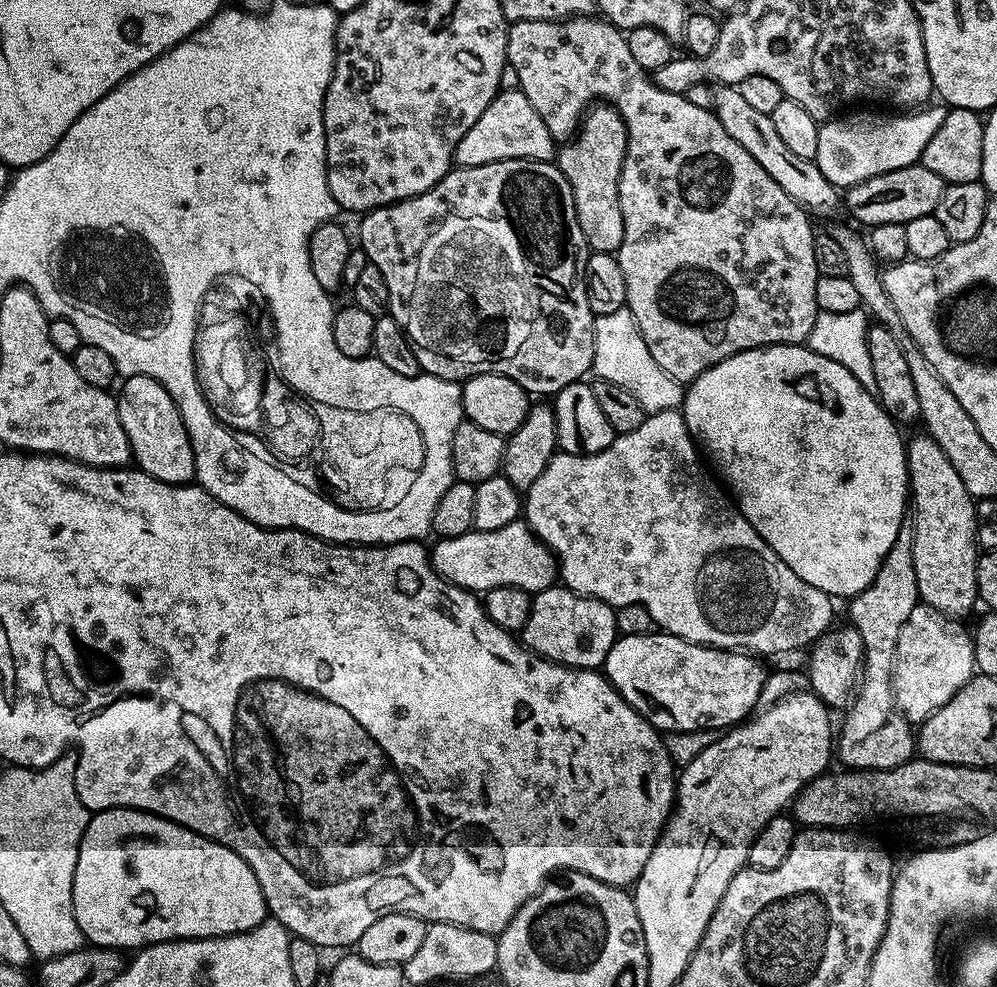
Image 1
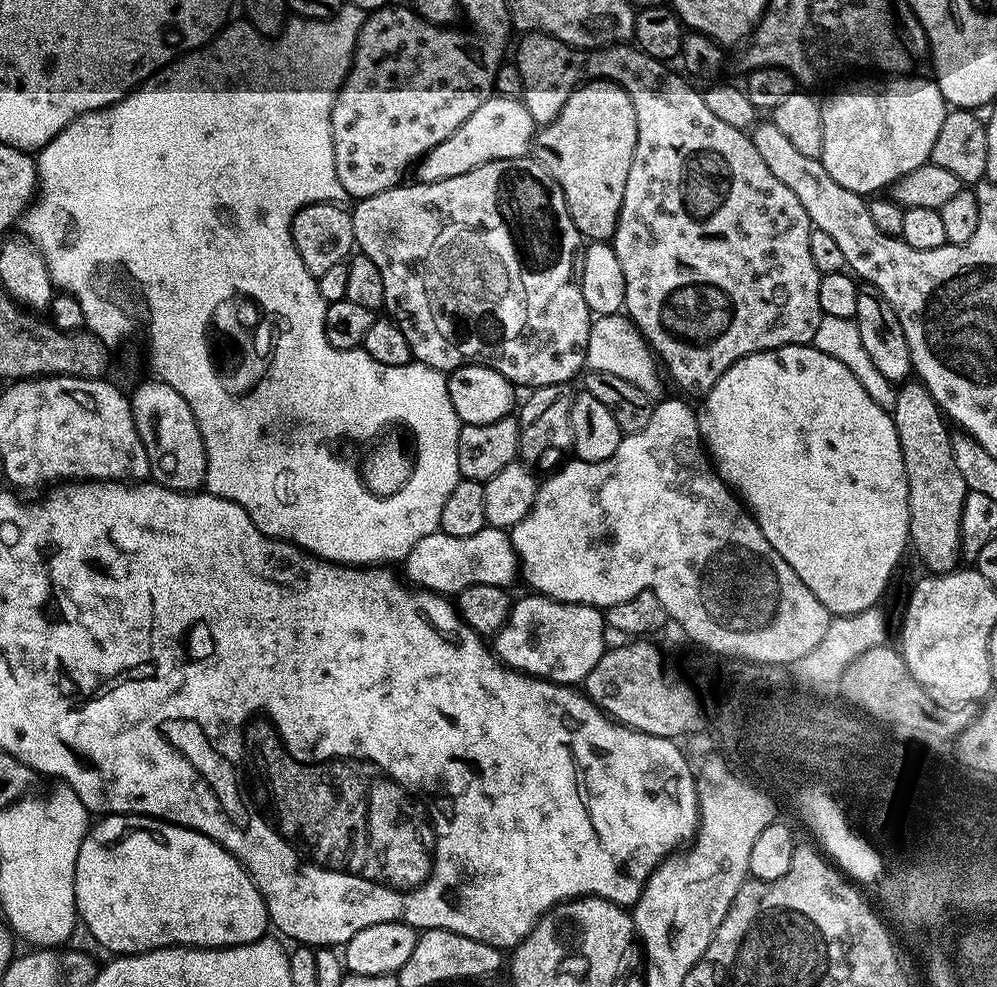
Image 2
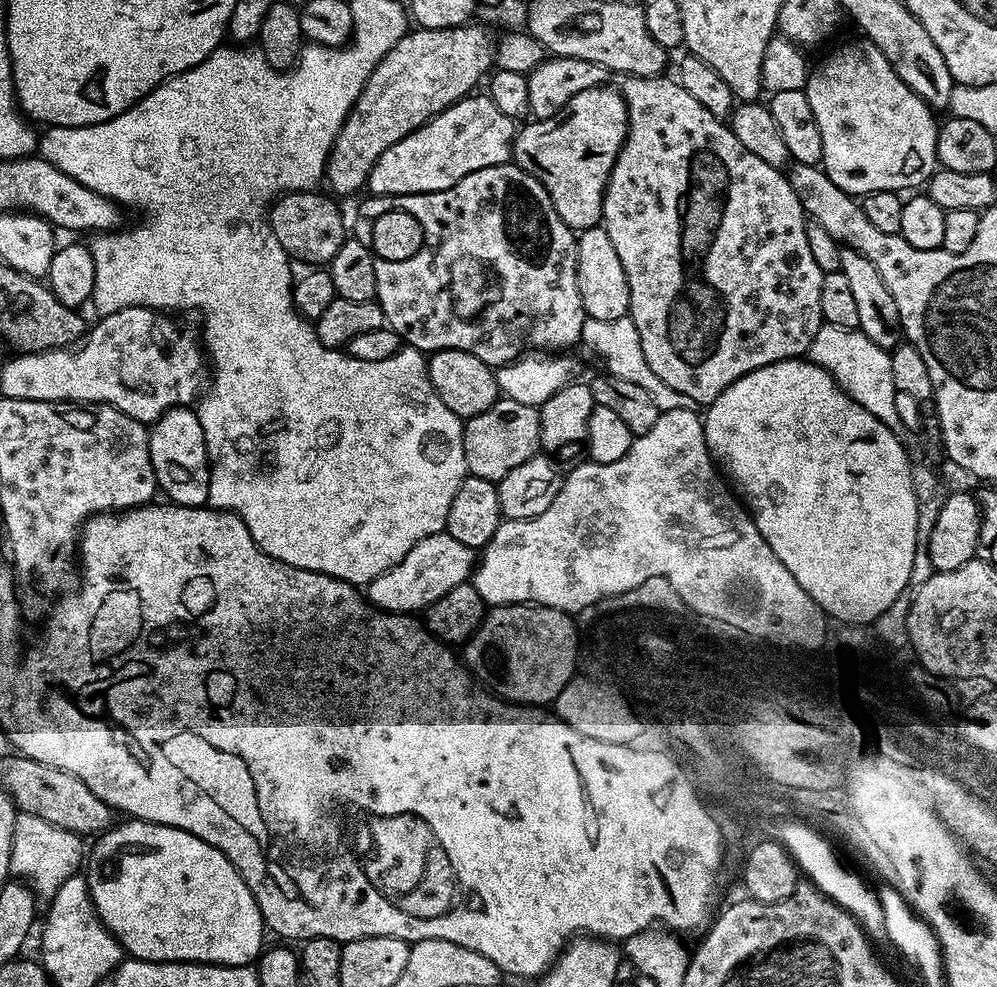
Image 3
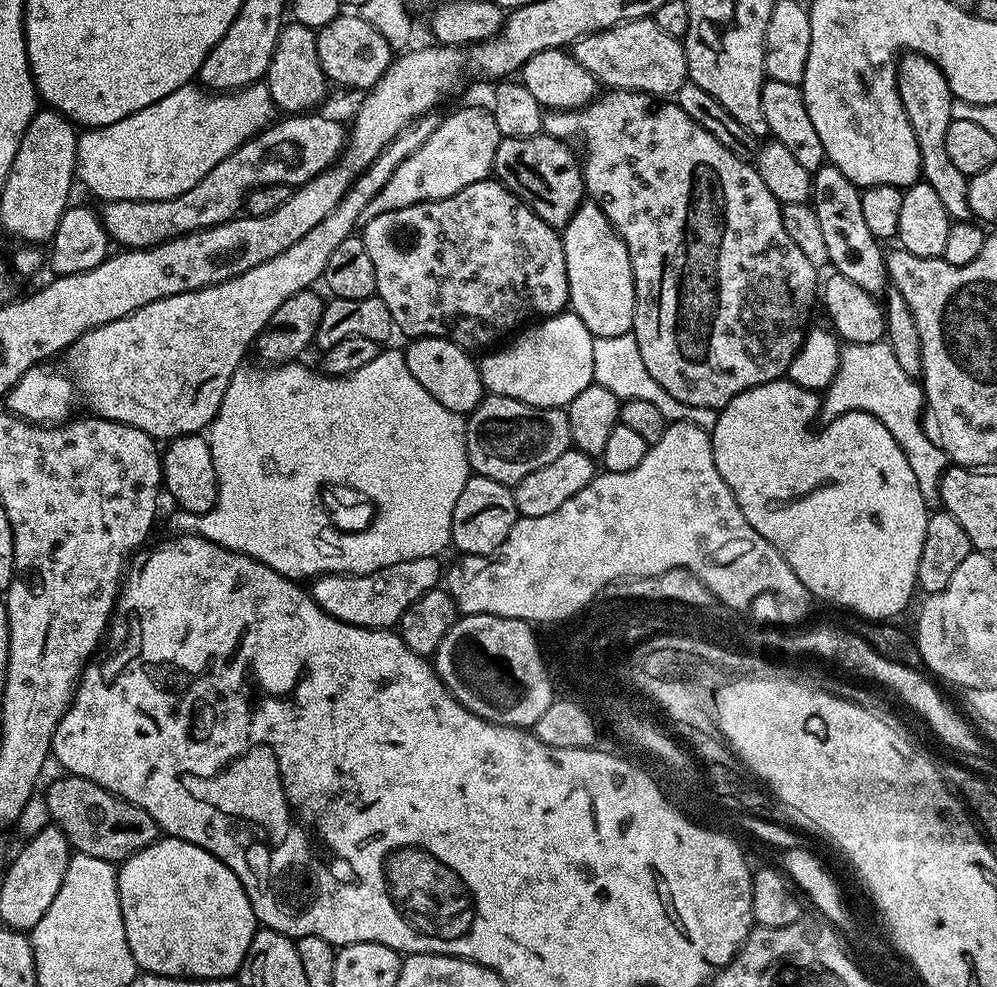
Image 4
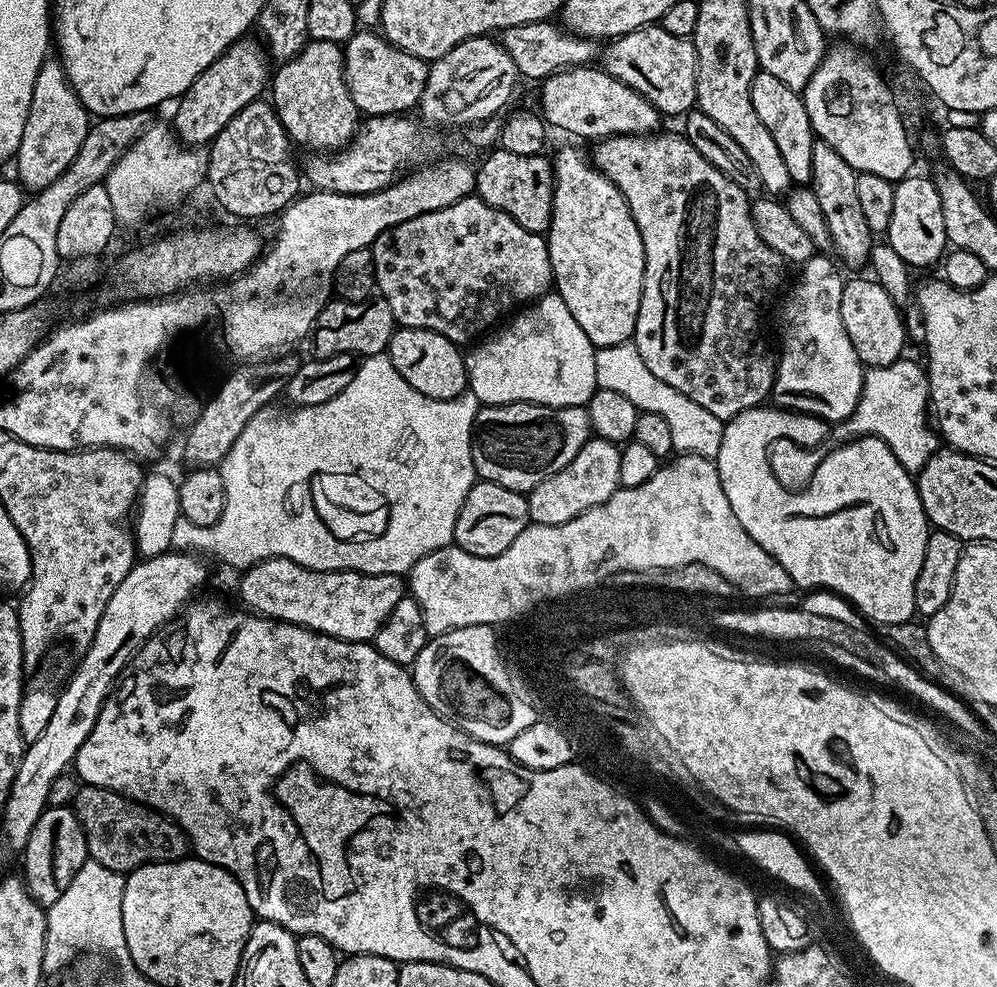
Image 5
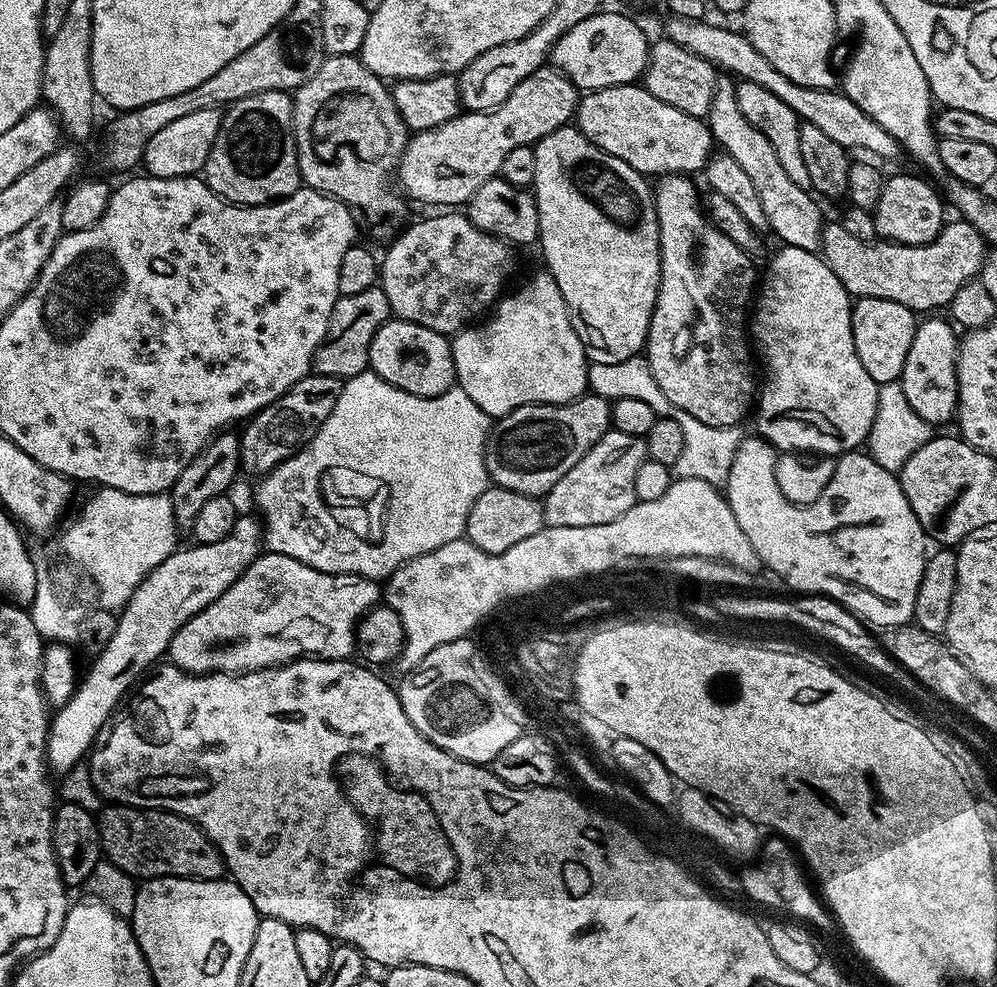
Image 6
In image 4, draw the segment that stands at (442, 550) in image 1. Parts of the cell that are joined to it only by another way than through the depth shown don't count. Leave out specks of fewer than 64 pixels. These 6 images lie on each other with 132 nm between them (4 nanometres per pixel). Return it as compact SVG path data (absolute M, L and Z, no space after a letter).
M437 557L410 558L406 562L398 562L394 566L386 566L377 572L370 572L360 576L345 576L343 574L329 574L317 576L311 581L310 594L314 602L326 614L338 618L347 624L362 626L363 628L391 629L399 625L402 614L422 594L437 587L442 576L442 566Z

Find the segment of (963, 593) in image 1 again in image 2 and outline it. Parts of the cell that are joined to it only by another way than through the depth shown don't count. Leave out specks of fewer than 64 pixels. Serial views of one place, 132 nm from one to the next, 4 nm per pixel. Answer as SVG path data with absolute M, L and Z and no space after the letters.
M912 378L907 382L899 385L896 390L896 404L890 409L892 414L892 421L896 424L898 430L898 442L902 446L902 458L904 459L904 465L906 466L906 482L908 483L908 505L910 506L910 526L908 527L908 535L910 537L911 547L916 547L916 552L920 555L920 560L925 564L927 571L932 574L939 574L942 572L954 572L957 571L958 565L962 560L962 553L960 551L960 523L962 522L962 508L964 506L964 499L969 492L966 482L962 478L962 473L958 471L958 466L954 463L954 450L952 449L953 433L948 432L950 429L949 421L946 419L943 412L940 411L940 407L934 402L934 398L930 394L930 390L921 384L919 379Z

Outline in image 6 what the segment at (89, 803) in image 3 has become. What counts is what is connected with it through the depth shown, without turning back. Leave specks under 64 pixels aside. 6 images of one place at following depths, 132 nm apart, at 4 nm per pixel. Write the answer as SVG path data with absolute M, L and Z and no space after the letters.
M112 802L99 809L98 823L100 847L106 860L137 881L163 876L219 880L225 875L226 865L216 844L199 824L177 812L166 812L162 808L134 808Z

